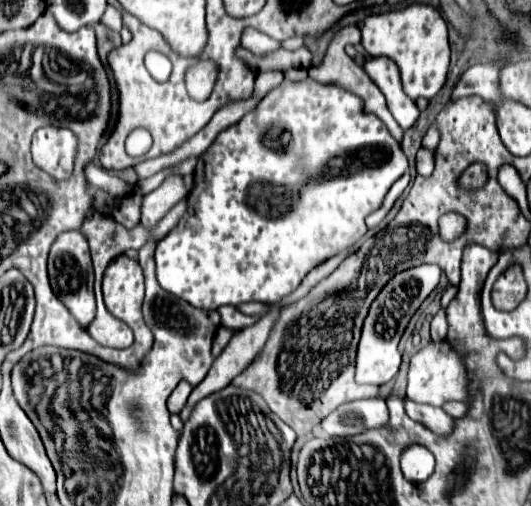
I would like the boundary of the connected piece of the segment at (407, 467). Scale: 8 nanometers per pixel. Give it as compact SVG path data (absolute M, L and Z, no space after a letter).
M412 444L401 453L401 471L413 481L425 481L435 467L435 458L430 451L419 444Z

